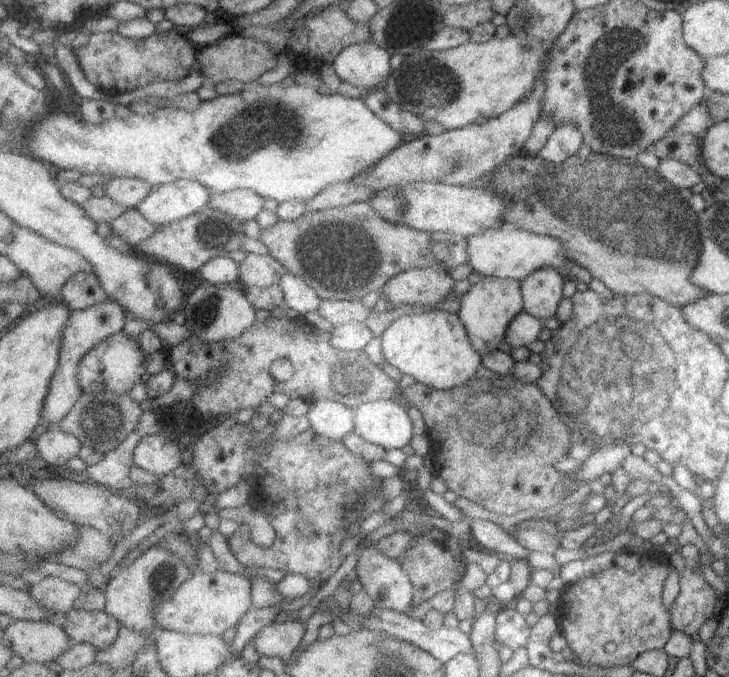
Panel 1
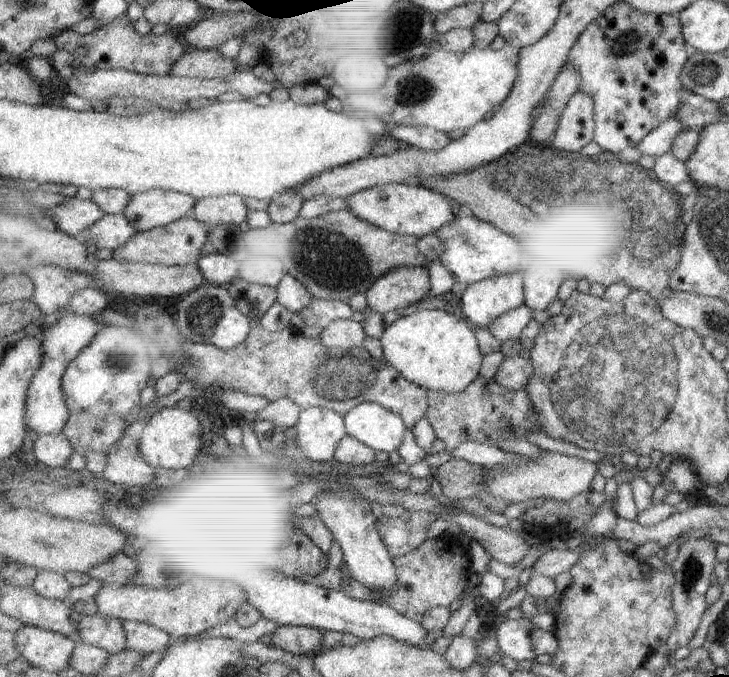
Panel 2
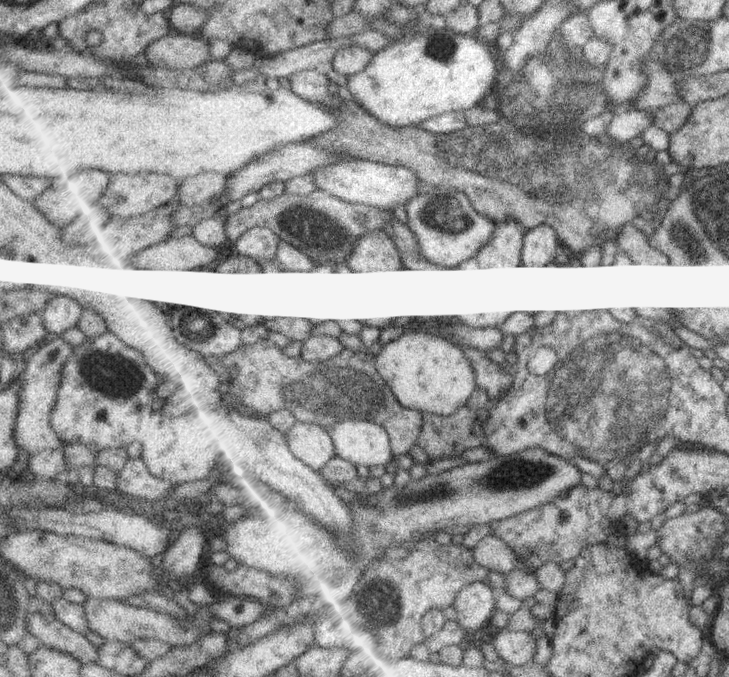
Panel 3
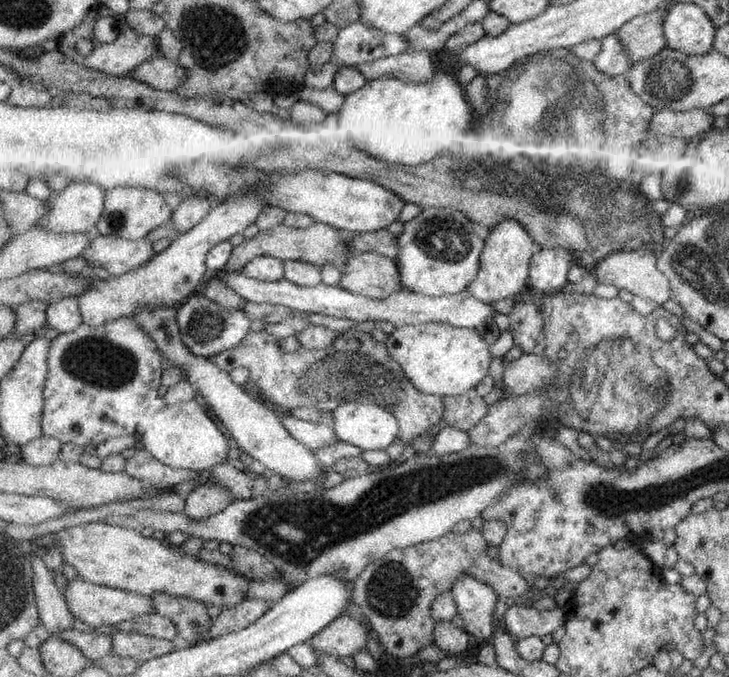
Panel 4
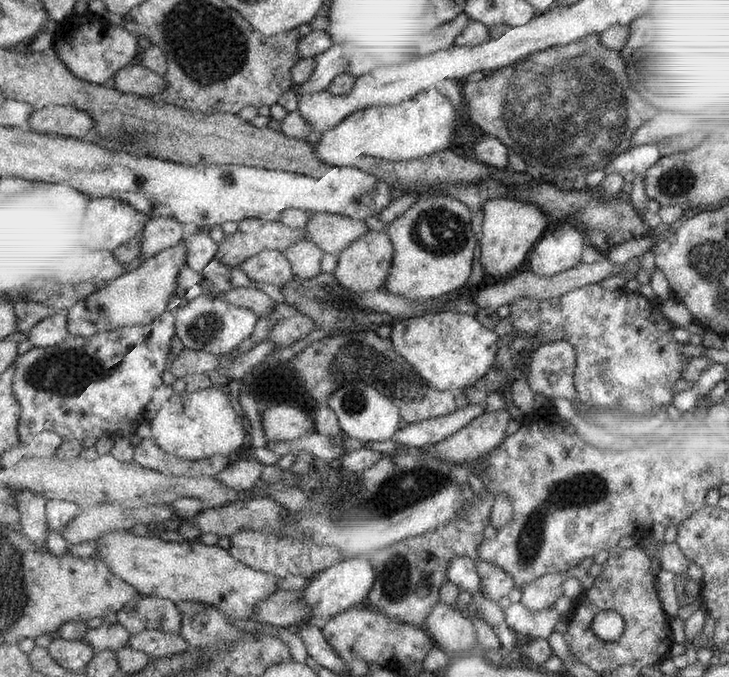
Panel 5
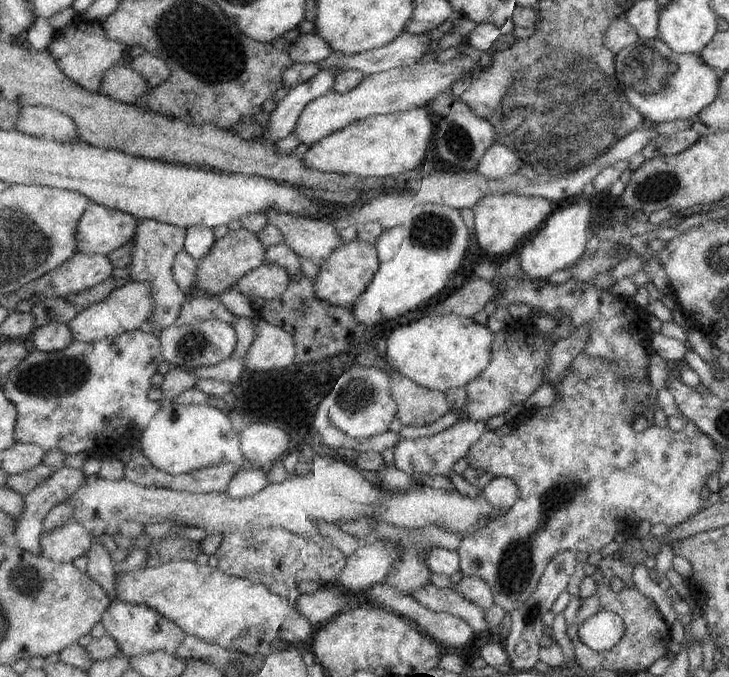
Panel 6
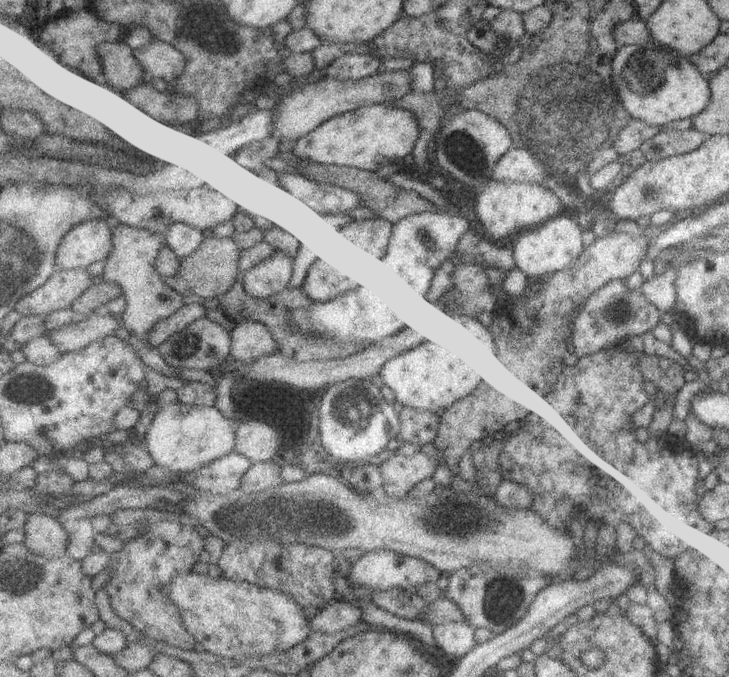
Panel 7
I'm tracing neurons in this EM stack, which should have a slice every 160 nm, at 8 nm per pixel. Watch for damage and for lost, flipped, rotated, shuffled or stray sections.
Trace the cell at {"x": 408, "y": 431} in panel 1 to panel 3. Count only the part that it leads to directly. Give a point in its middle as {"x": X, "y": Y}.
{"x": 359, "y": 443}

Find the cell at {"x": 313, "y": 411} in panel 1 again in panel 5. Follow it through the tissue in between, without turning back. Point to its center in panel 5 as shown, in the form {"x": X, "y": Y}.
{"x": 281, "y": 423}

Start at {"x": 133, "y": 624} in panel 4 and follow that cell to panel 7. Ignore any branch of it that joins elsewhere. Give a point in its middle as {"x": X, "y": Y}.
{"x": 138, "y": 578}

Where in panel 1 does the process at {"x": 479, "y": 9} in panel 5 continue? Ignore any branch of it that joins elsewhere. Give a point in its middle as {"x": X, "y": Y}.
{"x": 546, "y": 15}

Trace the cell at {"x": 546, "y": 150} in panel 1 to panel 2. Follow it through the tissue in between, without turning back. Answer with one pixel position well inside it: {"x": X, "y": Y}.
{"x": 577, "y": 127}

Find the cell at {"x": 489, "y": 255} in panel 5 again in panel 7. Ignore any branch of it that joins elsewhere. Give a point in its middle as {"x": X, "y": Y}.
{"x": 503, "y": 208}

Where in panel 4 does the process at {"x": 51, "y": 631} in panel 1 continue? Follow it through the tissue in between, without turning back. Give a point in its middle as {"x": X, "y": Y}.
{"x": 63, "y": 660}

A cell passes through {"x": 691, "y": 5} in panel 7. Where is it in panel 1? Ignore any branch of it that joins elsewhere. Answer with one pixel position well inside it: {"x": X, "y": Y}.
{"x": 713, "y": 27}

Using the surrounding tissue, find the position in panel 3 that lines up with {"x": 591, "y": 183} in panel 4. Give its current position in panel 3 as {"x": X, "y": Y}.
{"x": 583, "y": 156}

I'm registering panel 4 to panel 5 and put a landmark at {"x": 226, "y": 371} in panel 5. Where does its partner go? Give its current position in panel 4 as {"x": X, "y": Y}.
{"x": 223, "y": 378}

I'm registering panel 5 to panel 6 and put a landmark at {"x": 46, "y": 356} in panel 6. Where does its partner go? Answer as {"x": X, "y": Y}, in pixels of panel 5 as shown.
{"x": 41, "y": 354}

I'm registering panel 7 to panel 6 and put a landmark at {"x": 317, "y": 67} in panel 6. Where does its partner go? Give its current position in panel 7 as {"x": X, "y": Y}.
{"x": 325, "y": 52}

